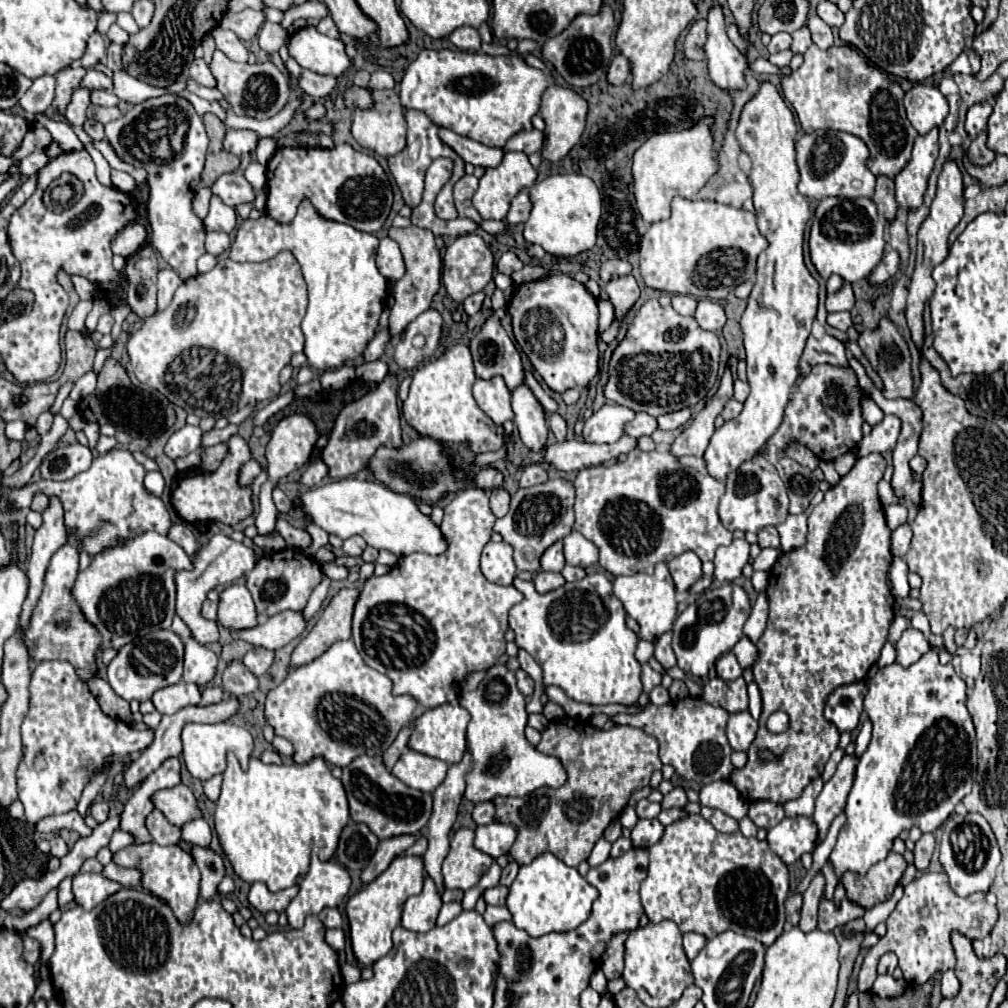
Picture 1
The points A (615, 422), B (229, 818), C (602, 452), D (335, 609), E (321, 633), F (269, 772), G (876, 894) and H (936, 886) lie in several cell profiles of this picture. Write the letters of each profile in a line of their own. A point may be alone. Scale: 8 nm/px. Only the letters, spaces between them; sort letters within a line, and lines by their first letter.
A
B F
C
D E
G
H

